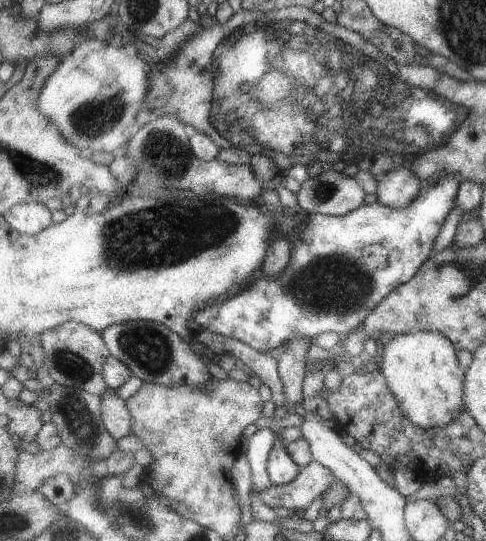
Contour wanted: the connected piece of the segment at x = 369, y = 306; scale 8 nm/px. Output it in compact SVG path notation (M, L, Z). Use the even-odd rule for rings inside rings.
M449 174L433 186L424 186L422 192L416 196L413 202L406 208L392 208L387 207L386 204L376 202L353 210L346 216L324 216L323 214L310 214L305 212L303 215L305 219L305 225L303 226L303 241L300 244L292 244L291 251L294 255L292 255L292 263L290 263L288 271L284 273L284 279L280 279L280 281L268 279L268 277L265 277L265 273L256 276L258 277L258 281L255 281L248 290L238 292L236 296L230 298L222 298L220 301L212 303L210 307L201 310L194 317L194 325L198 325L198 327L202 327L204 330L217 333L217 335L227 336L228 338L233 338L241 343L250 345L250 347L258 352L270 351L270 349L280 347L297 334L302 334L312 340L325 332L336 332L342 338L347 337L353 331L363 328L367 318L375 311L375 308L379 306L385 298L388 298L388 295L391 295L398 289L398 287L415 279L420 269L422 269L427 261L433 256L432 251L434 251L434 247L436 247L436 239L438 239L440 231L442 231L442 225L444 225L446 219L448 219L448 215L452 213L452 209L457 205L460 189L461 178L457 174Z

